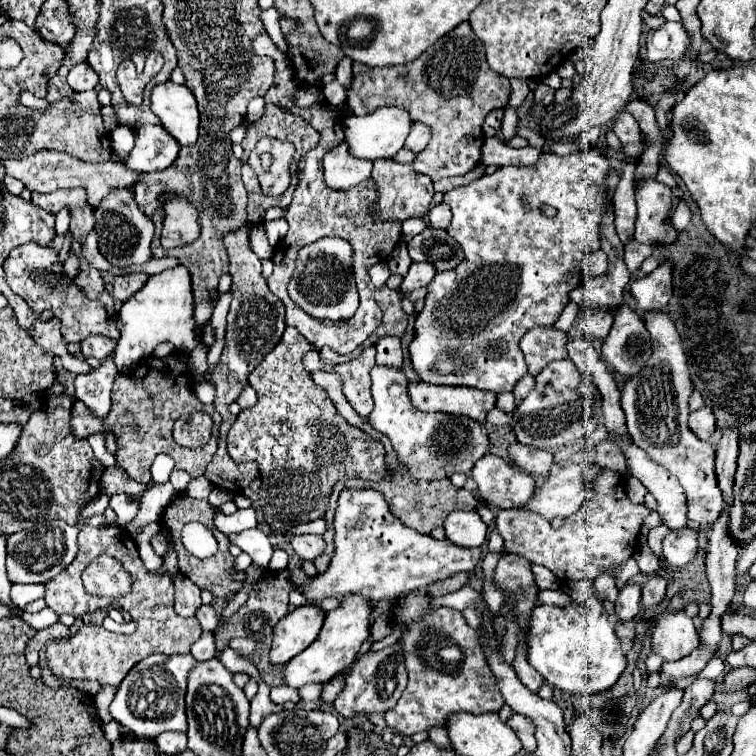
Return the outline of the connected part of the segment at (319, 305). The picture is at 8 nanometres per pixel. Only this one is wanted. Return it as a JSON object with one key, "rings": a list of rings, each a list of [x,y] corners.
{"rings":[[[322,237],[298,251],[296,271],[288,283],[292,301],[316,319],[340,321],[358,307],[358,291],[352,277],[352,247],[338,237]]]}

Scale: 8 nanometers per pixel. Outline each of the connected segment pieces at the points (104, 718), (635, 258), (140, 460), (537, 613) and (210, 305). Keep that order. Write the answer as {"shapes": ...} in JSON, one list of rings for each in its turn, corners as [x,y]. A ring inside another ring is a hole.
{"shapes":[[[[102,685],[102,687],[98,689],[98,693],[94,695],[96,709],[98,709],[98,717],[100,717],[102,723],[108,723],[108,721],[112,719],[110,713],[108,713],[108,705],[110,705],[110,701],[114,699],[114,693],[116,693],[116,687],[112,687],[112,685]]],[[[638,241],[626,243],[626,249],[624,251],[626,251],[624,253],[624,263],[626,263],[626,267],[628,267],[630,273],[640,271],[644,259],[648,259],[652,255],[652,247],[650,245],[642,245]]],[[[172,353],[168,355],[166,359],[160,359],[160,369],[154,369],[150,365],[150,361],[142,361],[132,373],[118,373],[116,379],[114,379],[114,389],[112,389],[112,407],[110,407],[110,413],[108,417],[96,417],[82,401],[74,401],[74,407],[72,407],[72,431],[80,437],[88,437],[92,433],[98,433],[98,431],[110,431],[114,437],[116,437],[116,445],[118,445],[118,453],[116,453],[116,463],[136,481],[140,483],[150,483],[152,481],[152,475],[150,475],[150,465],[154,461],[154,457],[158,453],[166,453],[170,455],[174,461],[176,461],[176,469],[184,469],[186,473],[190,473],[192,477],[200,477],[204,475],[206,471],[206,465],[210,463],[212,455],[216,453],[216,447],[218,447],[218,433],[220,433],[220,423],[222,423],[222,417],[220,413],[214,409],[214,405],[204,405],[200,403],[200,399],[196,397],[194,389],[192,389],[192,373],[188,369],[188,363],[178,355],[178,353]],[[208,409],[208,413],[212,415],[214,419],[214,427],[212,427],[212,439],[208,441],[208,447],[200,447],[200,449],[188,449],[188,447],[180,447],[174,443],[172,439],[172,425],[174,421],[184,415],[184,413],[190,413],[190,411],[204,411]]],[[[602,601],[570,603],[570,607],[538,605],[530,615],[528,661],[546,679],[566,693],[602,693],[608,691],[624,673],[628,661],[622,643],[614,633]]],[[[216,297],[214,301],[202,301],[200,305],[196,305],[196,323],[198,323],[200,327],[202,327],[204,323],[208,323],[208,319],[210,319],[214,307],[216,307],[216,301],[218,301],[218,297]]]]}

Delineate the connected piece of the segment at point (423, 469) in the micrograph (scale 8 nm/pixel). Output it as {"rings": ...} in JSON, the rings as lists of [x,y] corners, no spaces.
{"rings":[[[374,367],[372,375],[372,397],[374,411],[368,421],[374,429],[384,433],[396,451],[398,463],[408,469],[412,479],[434,481],[450,477],[454,473],[470,473],[474,463],[484,457],[488,449],[488,435],[480,423],[462,415],[446,413],[422,413],[414,409],[408,395],[408,379],[400,369]]]}

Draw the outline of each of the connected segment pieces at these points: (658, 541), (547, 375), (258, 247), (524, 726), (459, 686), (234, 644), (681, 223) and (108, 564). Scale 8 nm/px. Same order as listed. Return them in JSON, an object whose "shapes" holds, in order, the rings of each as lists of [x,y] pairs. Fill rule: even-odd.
{"shapes":[[[[660,525],[660,527],[654,527],[651,529],[647,536],[647,544],[654,551],[654,555],[658,555],[662,559],[663,549],[662,542],[664,535],[669,531],[669,528],[666,525]]],[[[560,359],[550,363],[540,375],[536,375],[536,387],[530,395],[516,407],[512,429],[518,443],[536,449],[558,449],[562,445],[580,441],[582,437],[596,431],[602,417],[602,395],[586,379],[570,359]]],[[[252,223],[250,225],[250,249],[260,257],[270,257],[272,255],[272,247],[268,245],[268,239],[266,239],[266,231],[264,231],[264,225],[262,223]]],[[[513,713],[510,719],[508,719],[508,725],[514,729],[514,733],[518,735],[518,739],[522,741],[524,751],[528,755],[534,755],[534,751],[536,751],[536,737],[534,737],[536,727],[534,727],[534,723],[523,715]]],[[[424,591],[398,599],[396,607],[396,623],[408,623],[408,629],[402,635],[408,685],[396,707],[386,711],[386,721],[388,727],[392,727],[396,733],[408,737],[418,731],[446,727],[450,715],[498,713],[506,703],[498,691],[494,673],[482,655],[478,631],[472,629],[456,609],[440,607],[428,613],[428,607],[430,599],[426,599]]],[[[240,637],[240,639],[232,639],[230,647],[240,655],[250,655],[256,649],[256,641],[250,637]]],[[[684,199],[678,201],[678,207],[674,211],[674,217],[672,217],[672,225],[678,229],[678,231],[684,231],[690,223],[690,217],[692,217],[692,211],[688,207],[688,203]]],[[[96,557],[82,573],[86,593],[94,597],[118,599],[130,593],[132,575],[114,557]]]]}

